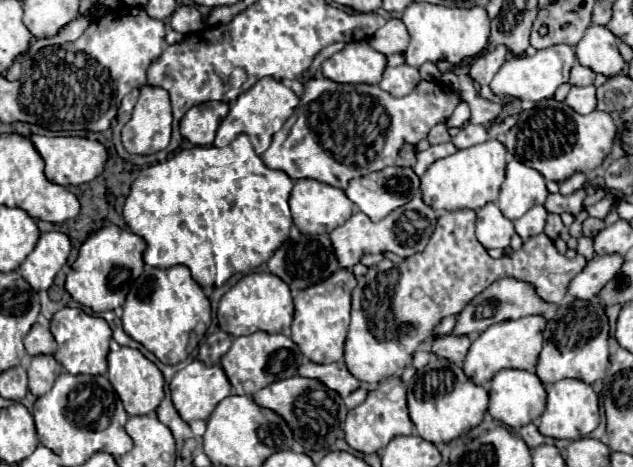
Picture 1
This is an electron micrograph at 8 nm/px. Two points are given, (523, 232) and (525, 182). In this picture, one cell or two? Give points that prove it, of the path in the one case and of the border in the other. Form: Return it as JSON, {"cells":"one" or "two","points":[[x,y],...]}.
{"cells":"two","points":[[513,221],[521,218],[530,208],[544,205]]}

